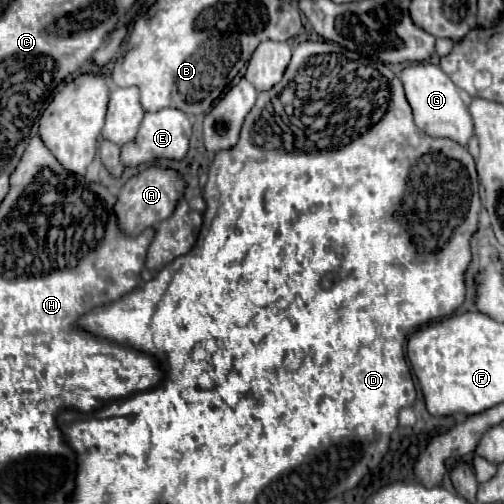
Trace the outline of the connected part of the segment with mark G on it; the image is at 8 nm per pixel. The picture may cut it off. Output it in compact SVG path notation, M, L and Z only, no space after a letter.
M433 63L409 65L399 73L399 79L403 81L407 101L413 109L415 125L431 137L447 137L447 139L457 141L459 145L467 147L469 139L473 137L473 121L467 111L467 105L459 97L457 87L453 85L453 81Z

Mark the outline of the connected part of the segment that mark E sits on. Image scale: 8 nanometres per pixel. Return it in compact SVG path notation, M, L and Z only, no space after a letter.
M167 107L167 109L161 109L157 113L145 113L137 137L121 147L121 161L123 161L125 167L149 165L155 159L179 161L187 155L189 137L191 137L191 121L183 111Z

